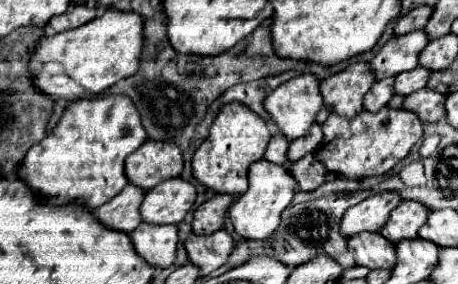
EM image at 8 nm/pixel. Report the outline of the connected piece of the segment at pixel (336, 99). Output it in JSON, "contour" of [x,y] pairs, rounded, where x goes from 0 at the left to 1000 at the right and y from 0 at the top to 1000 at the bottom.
{"contour":[[[771,222],[753,250],[701,285],[697,320],[705,370],[718,370],[736,405],[766,419],[793,391],[793,335],[810,313],[814,292],[819,271],[810,264],[806,222]]]}

